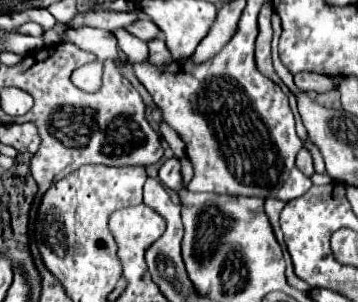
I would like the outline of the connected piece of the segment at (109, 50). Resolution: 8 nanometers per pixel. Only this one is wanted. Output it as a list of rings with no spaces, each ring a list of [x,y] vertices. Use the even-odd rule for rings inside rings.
[[[78,27],[78,29],[68,29],[66,31],[66,41],[72,41],[84,51],[94,53],[100,61],[112,59],[118,67],[124,67],[126,61],[120,59],[118,47],[116,47],[116,37],[108,31],[94,29],[94,27]]]

